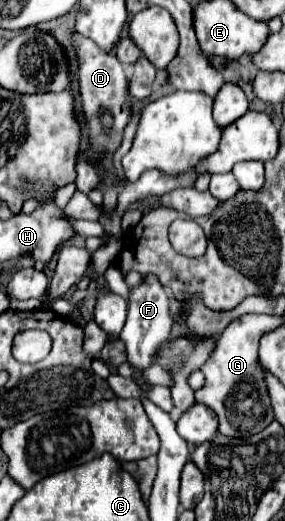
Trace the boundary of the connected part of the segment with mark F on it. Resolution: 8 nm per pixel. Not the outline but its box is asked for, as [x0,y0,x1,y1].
[120,275,172,369]

